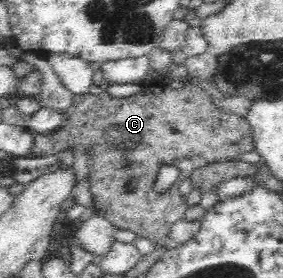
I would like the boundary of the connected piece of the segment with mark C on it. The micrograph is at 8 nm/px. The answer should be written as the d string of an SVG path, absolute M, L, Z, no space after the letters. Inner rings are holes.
M186 81L183 84L168 84L164 85L161 83L144 84L142 85L141 91L132 96L114 98L109 93L104 91L100 95L93 95L92 93L75 94L73 103L65 110L62 111L62 126L54 132L54 134L38 134L34 138L34 150L32 150L32 157L45 157L53 155L54 153L63 152L71 148L72 150L78 147L86 147L90 149L92 153L92 165L87 175L90 180L90 192L92 197L95 199L96 210L100 215L103 215L112 225L115 230L122 232L129 231L133 233L136 238L146 238L153 243L163 241L171 230L171 226L178 221L182 221L185 216L186 210L189 208L186 199L180 196L178 188L186 178L191 176L191 172L199 166L214 162L214 161L229 161L236 158L240 158L241 154L254 151L253 136L251 135L251 128L249 122L244 115L238 115L224 111L214 104L214 100L211 95L206 94L204 89L201 89L197 85L192 85ZM164 166L174 166L178 168L179 176L178 180L162 194L158 194L154 188L156 188L156 180L158 180L158 172L160 168Z

